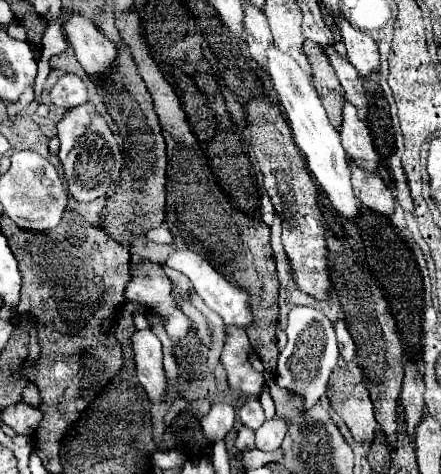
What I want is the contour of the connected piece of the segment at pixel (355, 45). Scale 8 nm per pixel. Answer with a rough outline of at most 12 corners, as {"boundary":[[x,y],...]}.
{"boundary":[[338,19],[352,67],[366,79],[380,73],[374,39]]}

